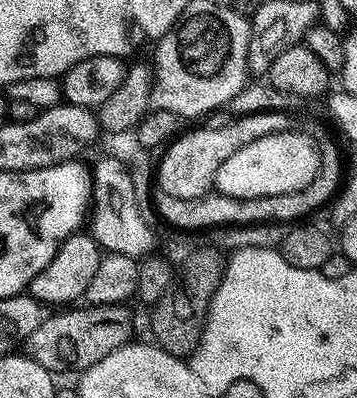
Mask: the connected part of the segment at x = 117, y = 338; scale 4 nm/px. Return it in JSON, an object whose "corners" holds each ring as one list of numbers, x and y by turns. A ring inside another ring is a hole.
{"corners":[[87,305,83,309,75,308,79,307,52,312,51,317,45,319,25,343,26,356,41,363,41,367,45,367,52,375,78,374,93,367,93,363,101,363,105,355,113,355,113,351,128,344,132,338,131,317,123,305]]}

